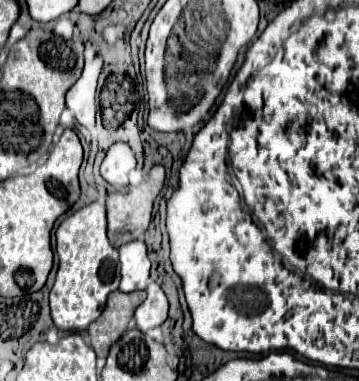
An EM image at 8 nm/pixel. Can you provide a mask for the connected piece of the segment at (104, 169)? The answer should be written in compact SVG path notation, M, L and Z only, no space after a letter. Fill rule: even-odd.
M114 143L100 167L102 177L114 185L114 187L126 187L128 185L128 173L136 167L136 159L132 149L126 143Z

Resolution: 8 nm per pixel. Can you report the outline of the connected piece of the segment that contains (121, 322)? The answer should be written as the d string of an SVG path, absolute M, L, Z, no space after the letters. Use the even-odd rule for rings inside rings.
M114 291L110 295L102 315L88 327L90 345L96 351L98 359L106 359L110 345L118 341L120 335L126 331L128 321L132 319L134 309L142 303L142 299L146 299L144 291L132 291L132 293Z

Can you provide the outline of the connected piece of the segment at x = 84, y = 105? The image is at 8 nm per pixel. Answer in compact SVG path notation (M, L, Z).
M94 57L88 65L84 65L82 77L70 87L66 93L66 107L74 113L76 121L90 129L96 117L96 83L102 71L102 59Z

